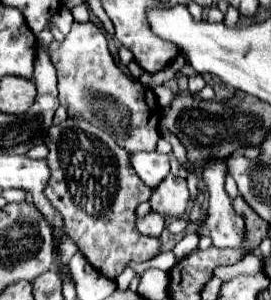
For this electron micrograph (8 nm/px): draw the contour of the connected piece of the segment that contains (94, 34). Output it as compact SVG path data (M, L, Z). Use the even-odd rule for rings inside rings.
M73 23L71 33L55 53L49 53L49 57L59 77L59 101L67 109L69 117L107 127L117 145L129 153L155 151L161 119L161 109L155 101L155 95L151 89L143 87L139 79L125 75L115 65L107 49L105 33L101 33L95 23Z

